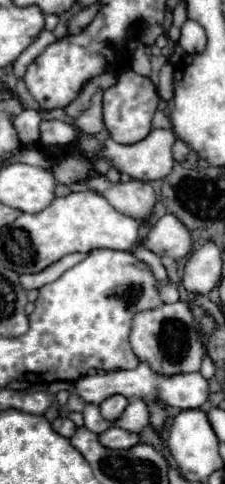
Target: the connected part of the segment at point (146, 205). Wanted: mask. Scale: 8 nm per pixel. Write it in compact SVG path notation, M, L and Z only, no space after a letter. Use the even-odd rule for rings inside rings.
M95 176L83 180L81 184L85 184L89 190L99 192L103 198L109 200L109 204L113 204L113 208L137 220L143 220L153 212L155 192L147 182L141 180L111 182L107 176Z

